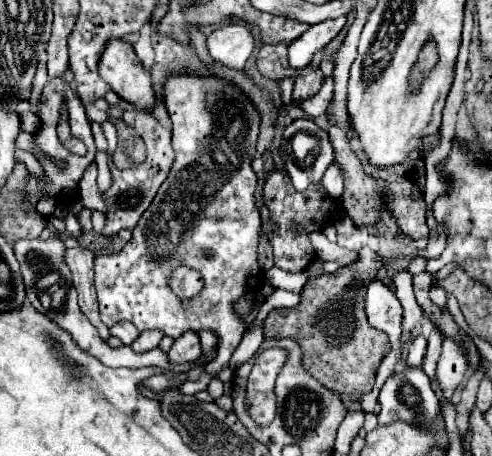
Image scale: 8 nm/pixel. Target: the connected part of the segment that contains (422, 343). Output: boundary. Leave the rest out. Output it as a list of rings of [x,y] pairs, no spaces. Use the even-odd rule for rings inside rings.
[[[420,334],[414,338],[414,342],[410,344],[408,348],[408,356],[406,356],[406,362],[412,364],[412,366],[422,366],[424,364],[424,354],[426,354],[426,346],[428,346],[428,340]]]

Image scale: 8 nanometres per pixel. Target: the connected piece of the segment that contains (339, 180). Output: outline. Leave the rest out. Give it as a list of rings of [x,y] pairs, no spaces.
[[[332,164],[332,166],[326,170],[326,174],[324,174],[324,178],[322,178],[322,184],[326,186],[326,190],[328,190],[336,200],[340,200],[342,188],[344,188],[344,172],[338,168],[338,164]]]

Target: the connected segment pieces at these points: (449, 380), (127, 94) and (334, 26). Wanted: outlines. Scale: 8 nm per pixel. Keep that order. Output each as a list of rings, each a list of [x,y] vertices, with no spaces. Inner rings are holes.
[[[444,338],[442,352],[436,366],[436,378],[448,402],[452,402],[454,392],[460,388],[466,372],[468,372],[468,356],[464,344],[454,338]]]
[[[110,40],[100,58],[100,76],[126,102],[138,106],[142,112],[152,112],[158,104],[152,76],[138,60],[132,44]]]
[[[334,18],[334,20],[324,20],[316,26],[310,26],[296,42],[288,46],[288,60],[292,68],[304,68],[312,62],[312,56],[322,50],[330,40],[338,36],[338,32],[344,28],[346,18]]]

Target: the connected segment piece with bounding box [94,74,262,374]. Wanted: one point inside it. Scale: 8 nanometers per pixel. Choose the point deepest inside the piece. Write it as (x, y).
(207, 202)

